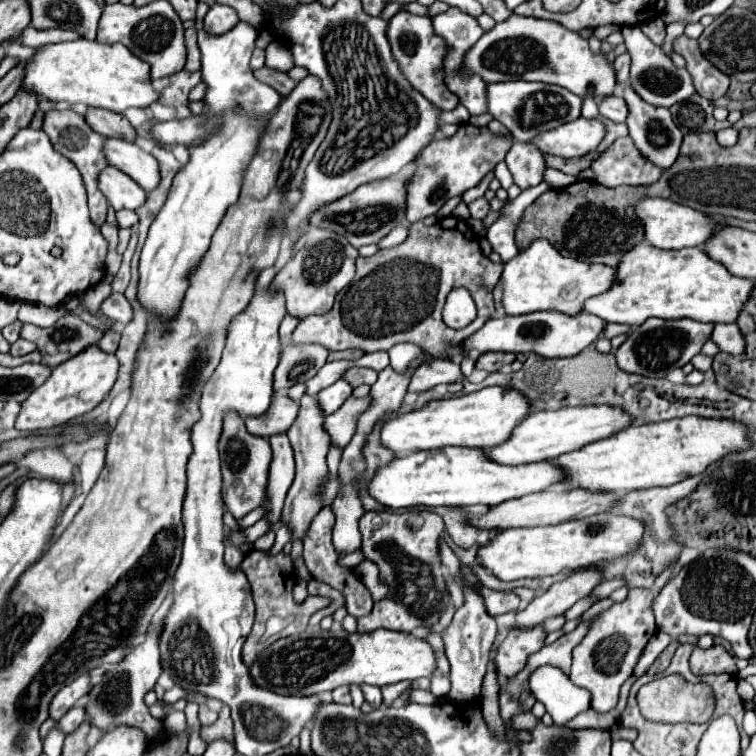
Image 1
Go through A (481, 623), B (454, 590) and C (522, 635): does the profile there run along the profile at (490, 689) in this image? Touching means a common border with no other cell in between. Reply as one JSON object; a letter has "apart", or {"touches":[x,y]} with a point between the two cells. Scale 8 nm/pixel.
{"A":{"touches":[482,682]},"B":"apart","C":{"touches":[495,673]}}

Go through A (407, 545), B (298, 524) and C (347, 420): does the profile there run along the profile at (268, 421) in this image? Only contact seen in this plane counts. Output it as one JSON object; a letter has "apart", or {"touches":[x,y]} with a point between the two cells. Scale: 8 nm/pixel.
{"A":"apart","B":{"touches":[294,419]},"C":"apart"}

